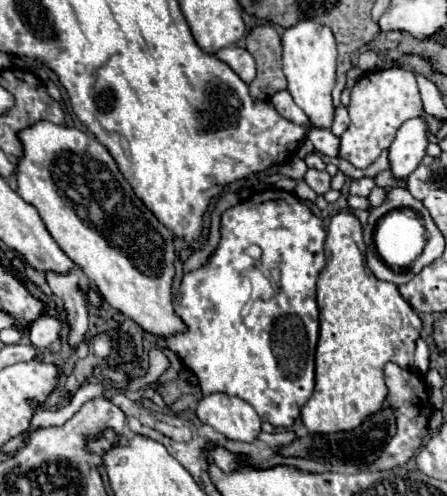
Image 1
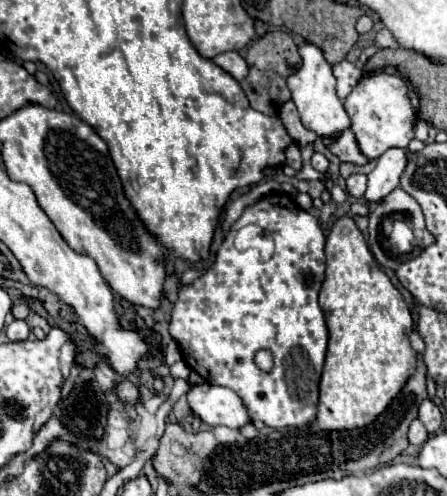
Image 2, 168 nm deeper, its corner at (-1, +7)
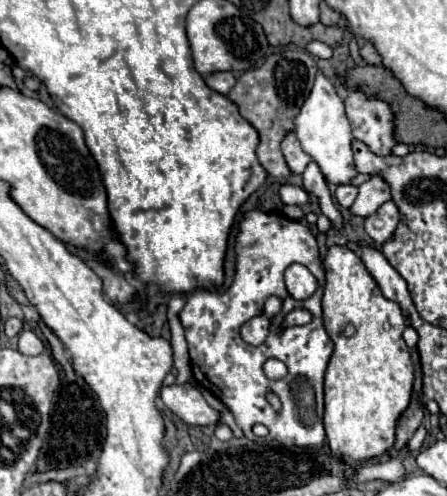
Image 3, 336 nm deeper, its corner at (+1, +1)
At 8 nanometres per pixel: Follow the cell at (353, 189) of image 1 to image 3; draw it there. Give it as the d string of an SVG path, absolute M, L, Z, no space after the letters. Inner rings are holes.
M338 185L334 195L342 207L350 207L358 195L358 189L354 185Z

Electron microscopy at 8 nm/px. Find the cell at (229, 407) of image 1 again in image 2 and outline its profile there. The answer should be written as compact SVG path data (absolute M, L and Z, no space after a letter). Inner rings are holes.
M210 383L194 385L188 391L190 409L208 425L226 425L234 431L250 423L248 409L244 401L228 387L218 387Z

